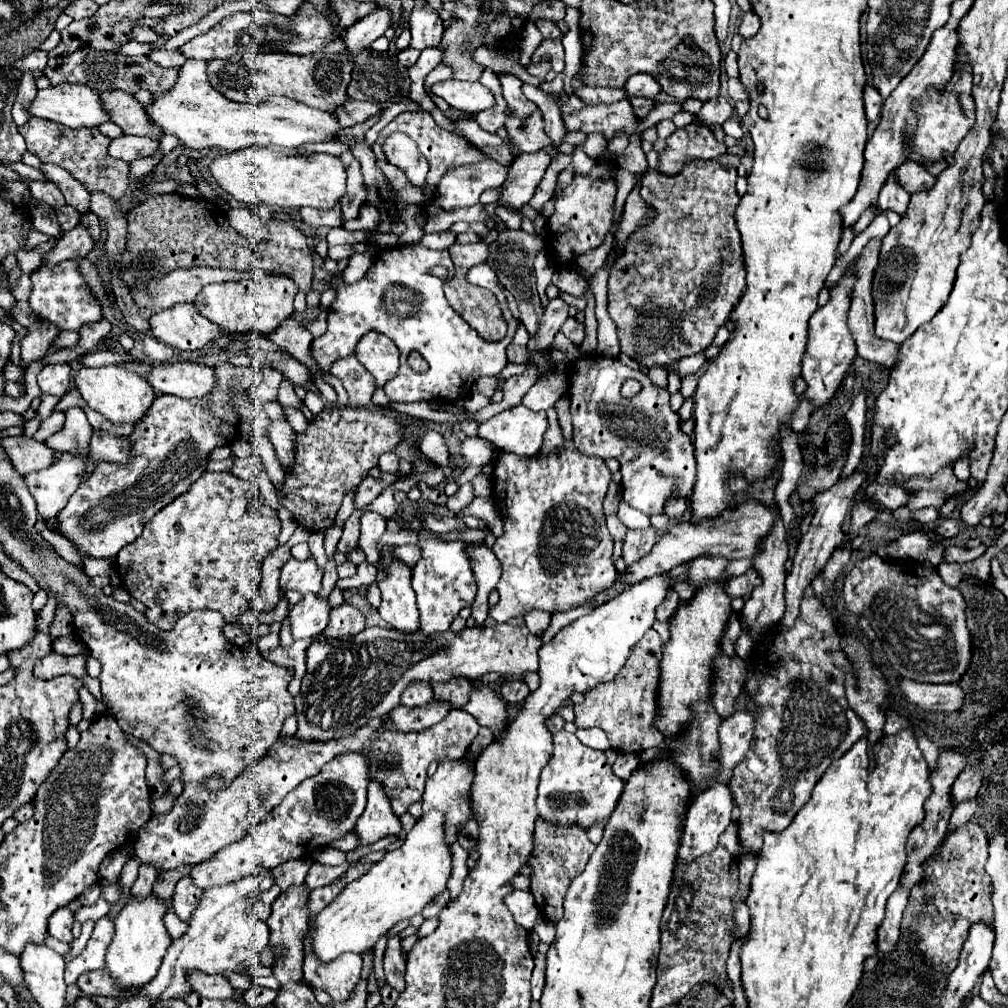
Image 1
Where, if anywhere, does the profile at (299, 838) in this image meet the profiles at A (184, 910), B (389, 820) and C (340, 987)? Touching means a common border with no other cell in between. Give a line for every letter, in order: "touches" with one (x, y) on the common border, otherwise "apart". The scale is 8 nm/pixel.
A: touches (193, 884)
B: touches (365, 804)
C: apart

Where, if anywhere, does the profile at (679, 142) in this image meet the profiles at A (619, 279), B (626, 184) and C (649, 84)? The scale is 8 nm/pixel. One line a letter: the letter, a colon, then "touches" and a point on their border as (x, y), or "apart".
A: touches (688, 161)
B: apart
C: apart

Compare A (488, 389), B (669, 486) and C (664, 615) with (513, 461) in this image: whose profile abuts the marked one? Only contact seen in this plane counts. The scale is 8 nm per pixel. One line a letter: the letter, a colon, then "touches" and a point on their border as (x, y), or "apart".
A: apart
B: touches (586, 454)
C: apart

